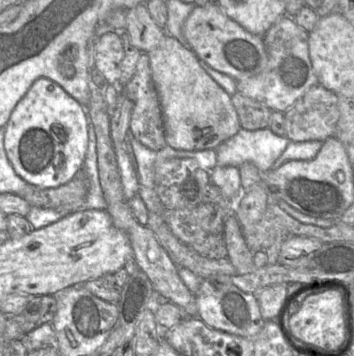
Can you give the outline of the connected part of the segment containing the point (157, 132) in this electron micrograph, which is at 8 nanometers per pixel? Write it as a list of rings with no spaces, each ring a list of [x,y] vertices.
[[[142,53],[129,82],[120,87],[134,104],[129,129],[133,136],[151,150],[161,150],[167,143],[160,101],[152,80],[149,57]]]

